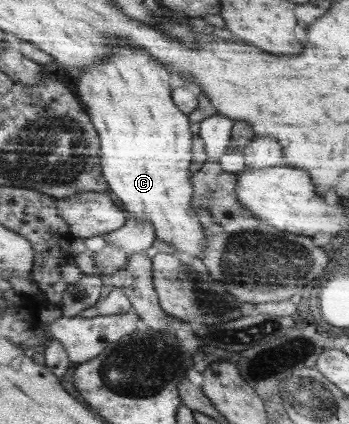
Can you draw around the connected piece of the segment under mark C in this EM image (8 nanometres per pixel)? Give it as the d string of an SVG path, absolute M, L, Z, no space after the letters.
M115 43L113 55L99 63L97 67L81 73L81 79L76 82L77 94L91 115L92 123L100 136L100 166L104 178L108 182L109 193L128 214L128 217L149 221L156 228L156 239L173 245L177 254L191 255L186 265L191 267L193 261L204 258L208 240L205 239L203 226L197 218L196 208L193 207L192 177L189 173L191 165L191 139L189 118L180 108L173 105L169 91L169 71L159 60L143 53L143 49L131 49L129 45Z

